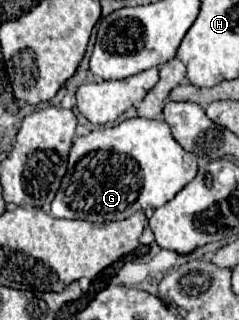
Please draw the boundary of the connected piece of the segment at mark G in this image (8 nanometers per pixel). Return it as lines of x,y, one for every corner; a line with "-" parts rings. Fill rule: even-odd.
126,119
114,127
92,131
78,137
68,155
68,171
62,185
52,201
50,215
56,219
84,219
84,221
120,221
132,217
136,211
148,207
156,209
168,203
186,183
190,183
198,173
196,155
180,149
174,141
168,125
156,119

